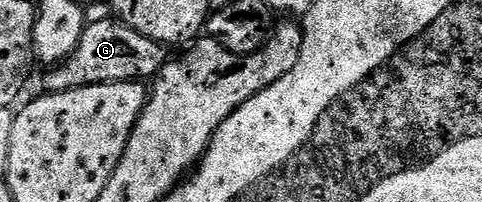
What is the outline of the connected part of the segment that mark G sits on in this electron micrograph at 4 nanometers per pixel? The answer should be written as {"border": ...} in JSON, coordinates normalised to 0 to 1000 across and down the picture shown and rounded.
{"border":[[[234,84],[207,99],[207,119],[191,119],[170,153],[166,218],[149,252],[145,282],[127,317],[102,332],[95,366],[98,465],[122,465],[176,426],[224,416],[226,406],[274,406],[280,396],[317,391],[334,366],[336,332],[349,302],[346,233],[334,208],[315,198],[290,158],[282,158],[251,99]]]}

